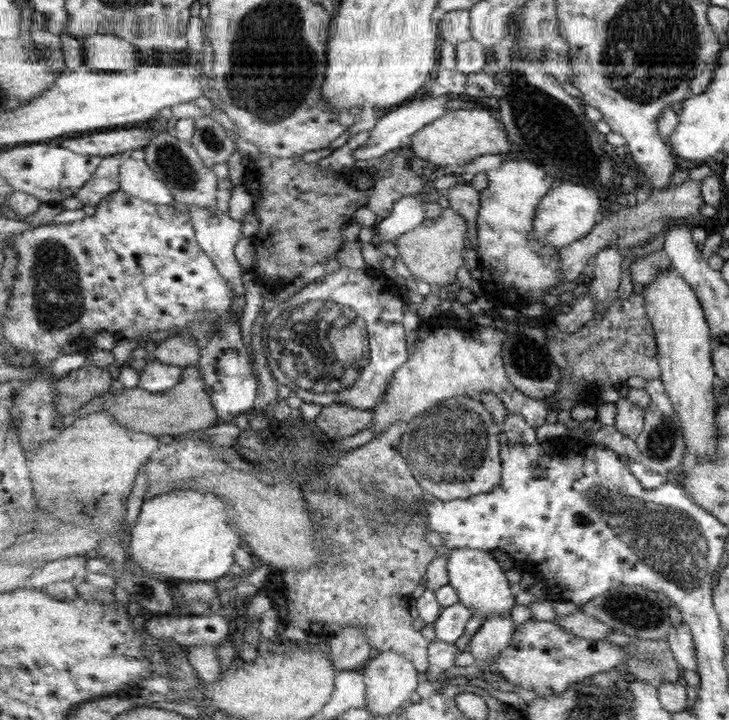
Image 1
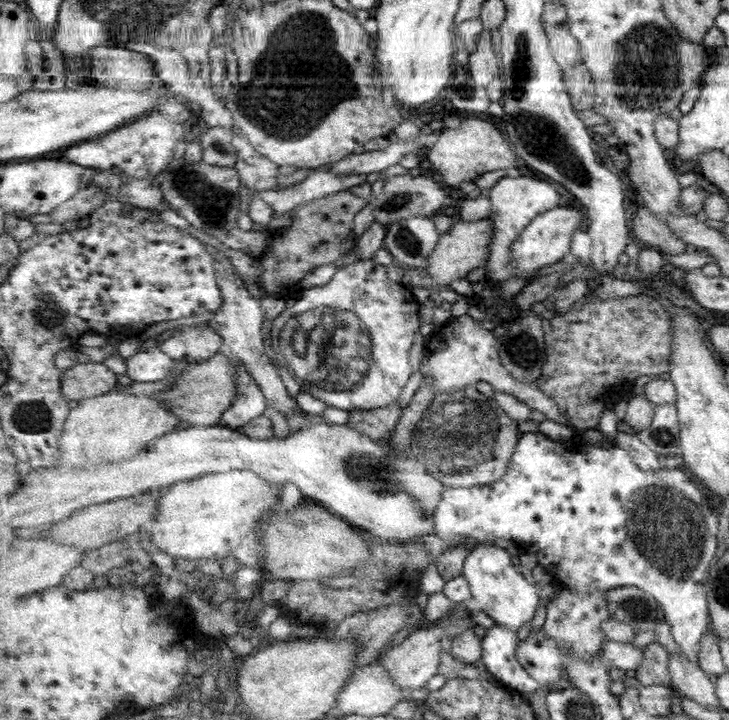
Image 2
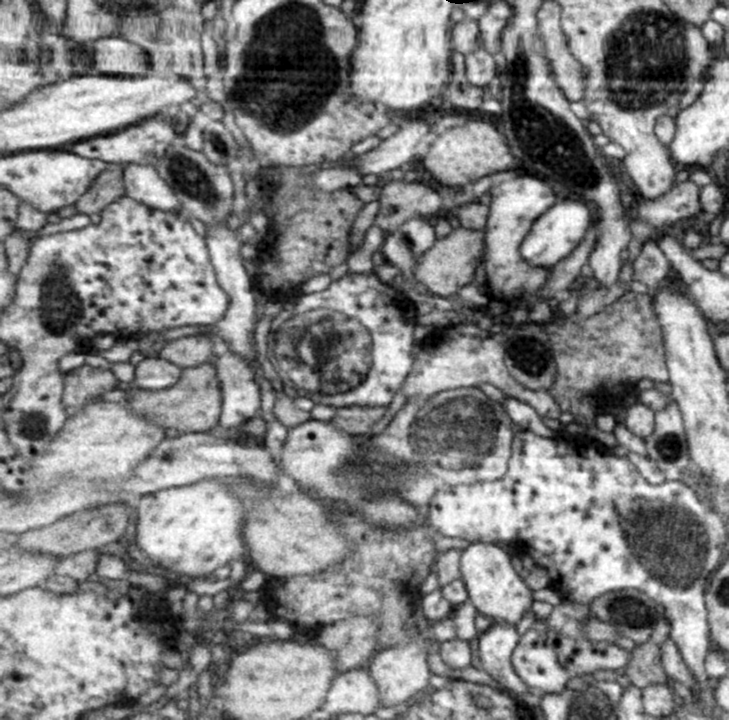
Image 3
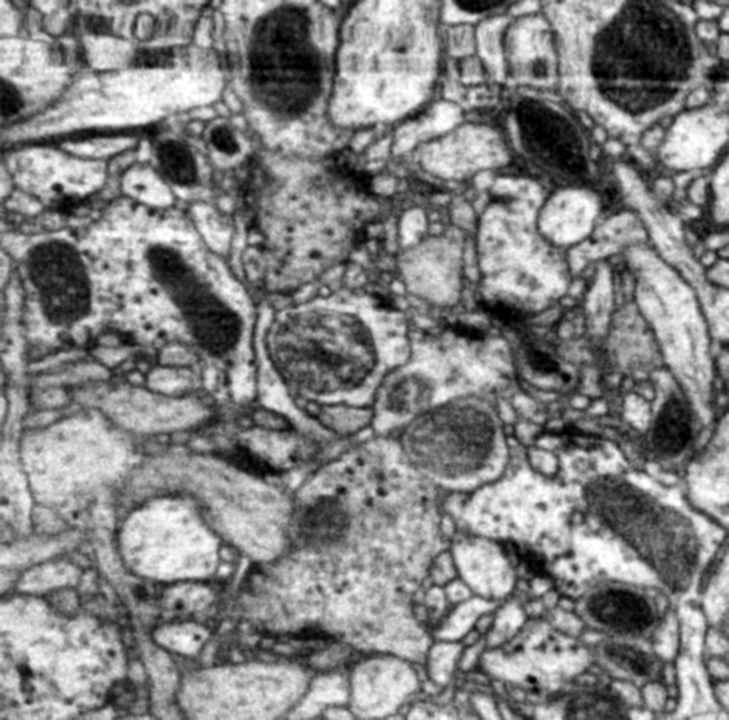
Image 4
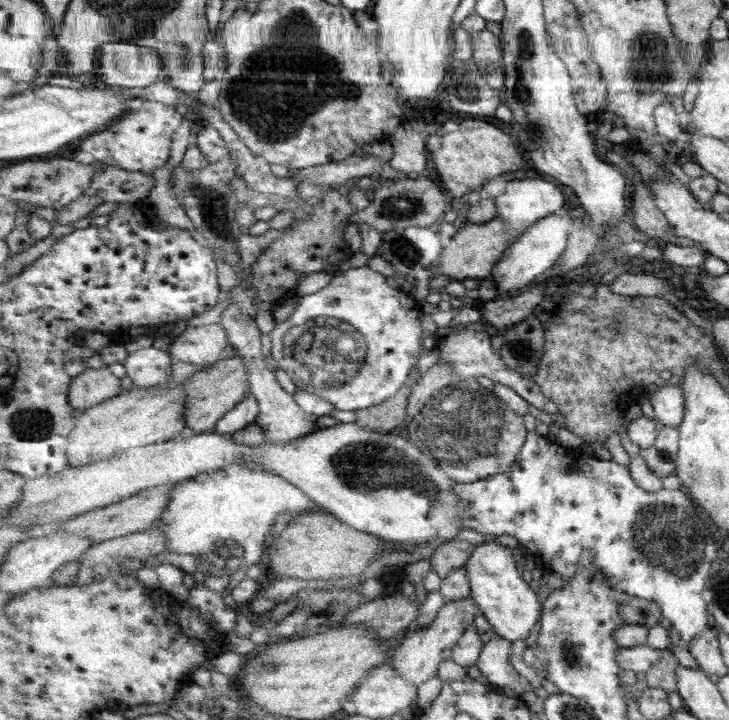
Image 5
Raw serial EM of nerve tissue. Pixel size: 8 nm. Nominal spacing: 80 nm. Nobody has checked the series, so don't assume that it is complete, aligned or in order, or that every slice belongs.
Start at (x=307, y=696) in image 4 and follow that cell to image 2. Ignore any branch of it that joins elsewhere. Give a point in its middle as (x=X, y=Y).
(x=371, y=691)

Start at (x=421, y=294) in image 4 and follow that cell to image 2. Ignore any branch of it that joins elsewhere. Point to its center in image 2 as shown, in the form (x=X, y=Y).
(x=468, y=246)

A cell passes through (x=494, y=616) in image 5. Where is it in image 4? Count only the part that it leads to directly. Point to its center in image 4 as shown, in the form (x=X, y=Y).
(x=490, y=567)

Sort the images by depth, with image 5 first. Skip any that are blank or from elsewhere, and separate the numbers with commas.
5, 2, 3, 1, 4

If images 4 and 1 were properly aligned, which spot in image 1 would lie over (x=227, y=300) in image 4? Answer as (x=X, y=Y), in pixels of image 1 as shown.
(x=222, y=294)

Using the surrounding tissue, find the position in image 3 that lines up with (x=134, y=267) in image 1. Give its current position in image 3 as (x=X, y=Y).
(x=139, y=273)

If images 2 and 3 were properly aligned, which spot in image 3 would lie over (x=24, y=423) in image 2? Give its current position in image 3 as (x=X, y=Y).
(x=25, y=430)

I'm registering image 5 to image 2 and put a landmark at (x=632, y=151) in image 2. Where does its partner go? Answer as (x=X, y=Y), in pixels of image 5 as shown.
(x=633, y=146)

